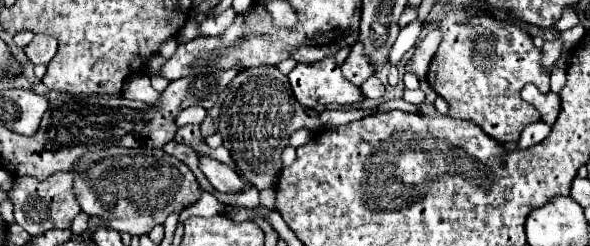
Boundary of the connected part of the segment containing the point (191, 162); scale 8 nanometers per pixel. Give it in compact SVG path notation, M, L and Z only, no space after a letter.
M171 141L171 143L167 143L163 149L165 149L169 155L177 157L179 161L183 161L185 165L189 165L189 167L191 167L191 171L195 173L195 177L197 177L199 185L203 187L203 191L209 191L211 183L209 183L209 181L205 179L205 175L201 173L201 169L199 169L199 155L197 155L191 147L181 145L181 143L177 143L177 141Z

